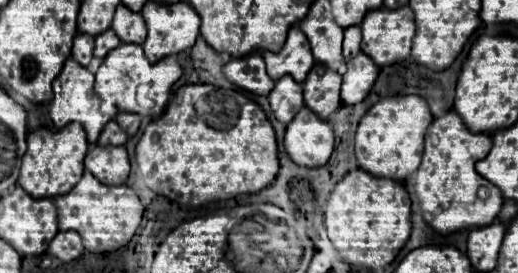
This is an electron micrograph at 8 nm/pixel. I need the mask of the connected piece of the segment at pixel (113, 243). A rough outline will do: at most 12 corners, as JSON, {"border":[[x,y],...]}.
{"border":[[89,171],[55,197],[59,229],[85,249],[125,247],[143,217],[133,189]]}

